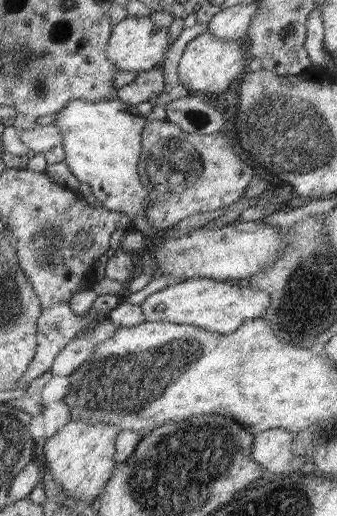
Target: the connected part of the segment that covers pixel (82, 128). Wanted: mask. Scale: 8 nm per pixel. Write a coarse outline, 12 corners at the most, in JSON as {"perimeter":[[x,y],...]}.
{"perimeter":[[113,97],[57,111],[71,173],[105,209],[145,216],[145,120]]}

